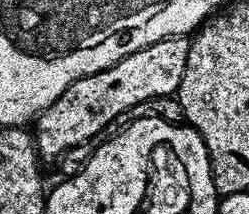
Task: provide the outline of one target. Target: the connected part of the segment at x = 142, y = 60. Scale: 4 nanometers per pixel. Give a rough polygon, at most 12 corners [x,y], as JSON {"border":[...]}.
{"border":[[189,39],[155,41],[84,75],[35,120],[42,160],[119,113],[169,97]]}

